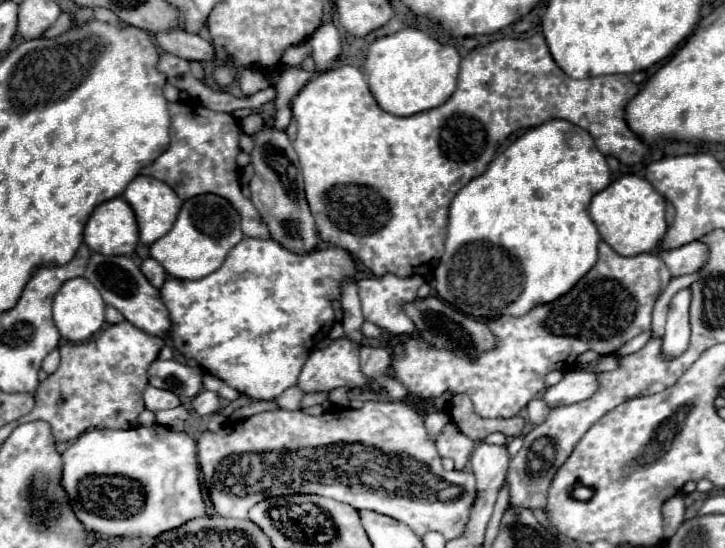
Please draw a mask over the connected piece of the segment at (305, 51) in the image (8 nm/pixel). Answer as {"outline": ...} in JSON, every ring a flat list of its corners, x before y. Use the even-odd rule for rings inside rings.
{"outline":[[307,42,299,44,299,46,289,46,289,50,285,50,281,62,285,66,299,66,303,62,303,58,309,54,311,54,311,46]]}

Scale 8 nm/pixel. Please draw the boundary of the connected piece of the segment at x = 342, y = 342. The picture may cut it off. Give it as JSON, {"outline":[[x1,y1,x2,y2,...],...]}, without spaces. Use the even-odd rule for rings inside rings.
{"outline":[[339,338,333,340,325,350,315,350,311,352,311,356,307,358,303,370,301,370,301,380,297,382,297,386,303,392,331,392,333,388,339,386,349,386,349,388,373,388,377,390,379,386,371,384,359,370,359,346,353,346,353,342,349,342,347,338]]}

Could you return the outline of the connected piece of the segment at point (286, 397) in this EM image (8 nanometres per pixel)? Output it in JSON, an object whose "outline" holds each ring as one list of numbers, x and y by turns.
{"outline":[[293,386,293,388,285,390,285,392,277,398,277,406,283,408,283,410,301,410,301,406,299,406,301,396,303,396,303,392,301,392,297,386]]}

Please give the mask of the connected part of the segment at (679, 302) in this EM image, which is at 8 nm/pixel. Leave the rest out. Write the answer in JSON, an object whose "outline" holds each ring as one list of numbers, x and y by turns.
{"outline":[[689,288,679,290,671,300,663,336,663,350,669,358,683,354,689,346,689,302,691,302]]}

